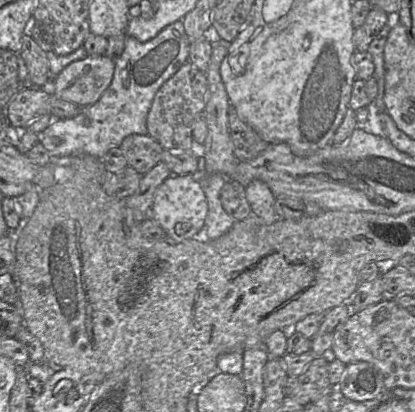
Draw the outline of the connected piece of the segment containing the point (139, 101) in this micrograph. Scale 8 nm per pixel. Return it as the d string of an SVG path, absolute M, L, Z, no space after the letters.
M182 20L168 25L147 42L140 42L133 37L126 38L124 51L115 62L112 82L101 98L91 106L82 107L75 117L54 119L44 131L37 133L38 142L48 150L50 160L75 154L87 154L101 159L109 150L119 148L127 136L147 135L147 116L157 91L189 60L189 52L190 43Z

